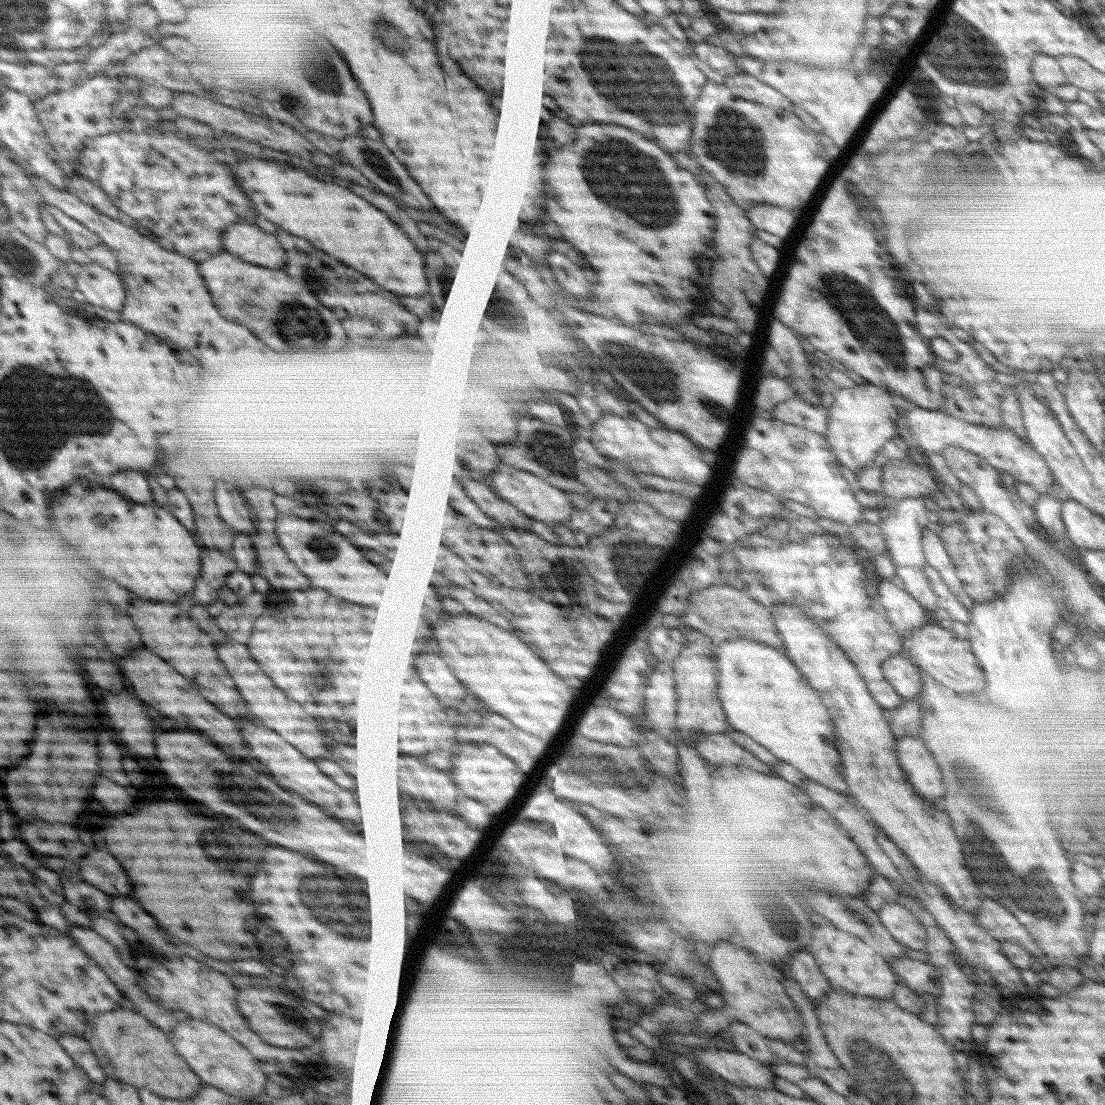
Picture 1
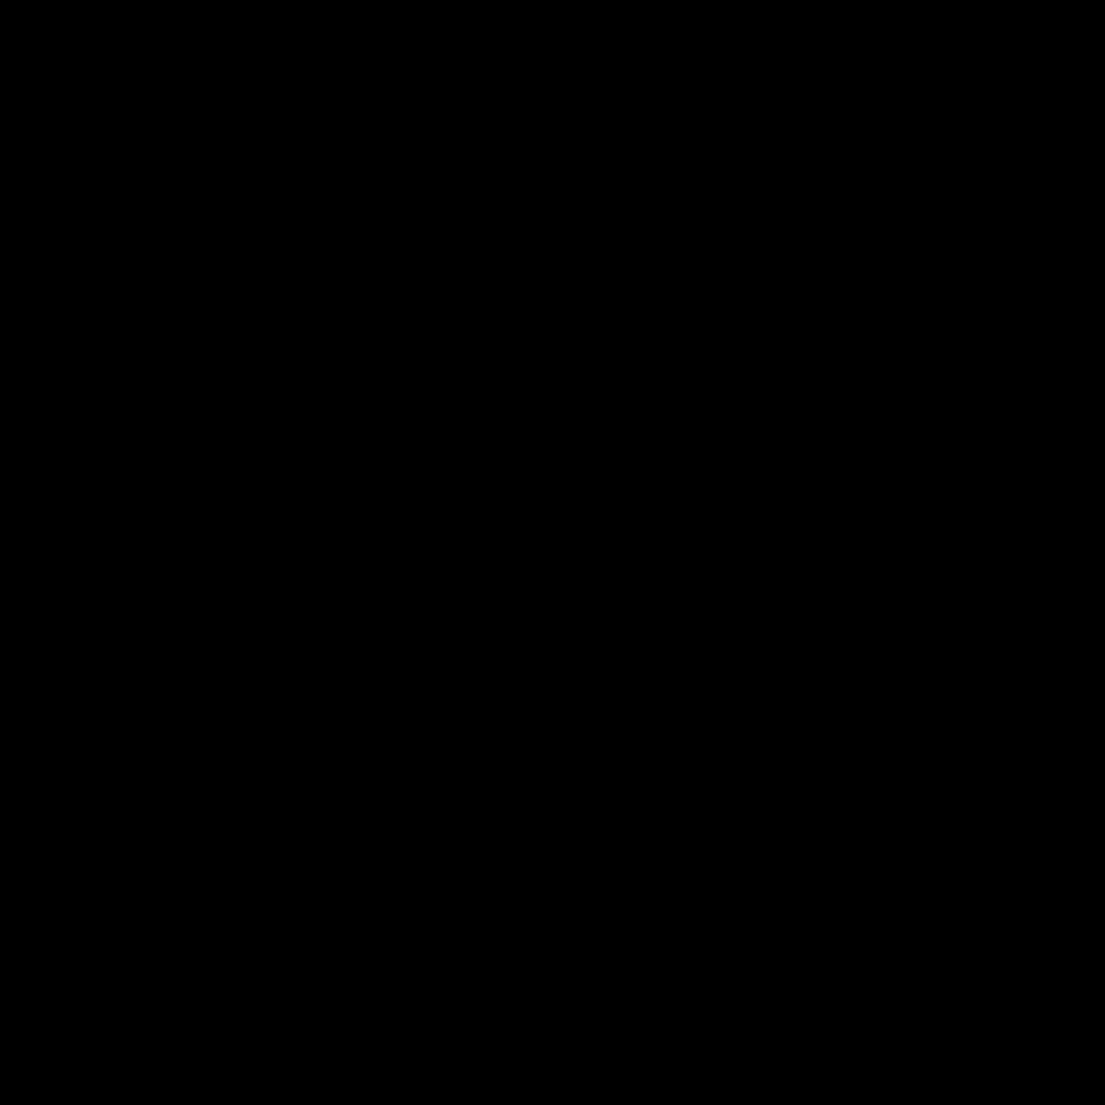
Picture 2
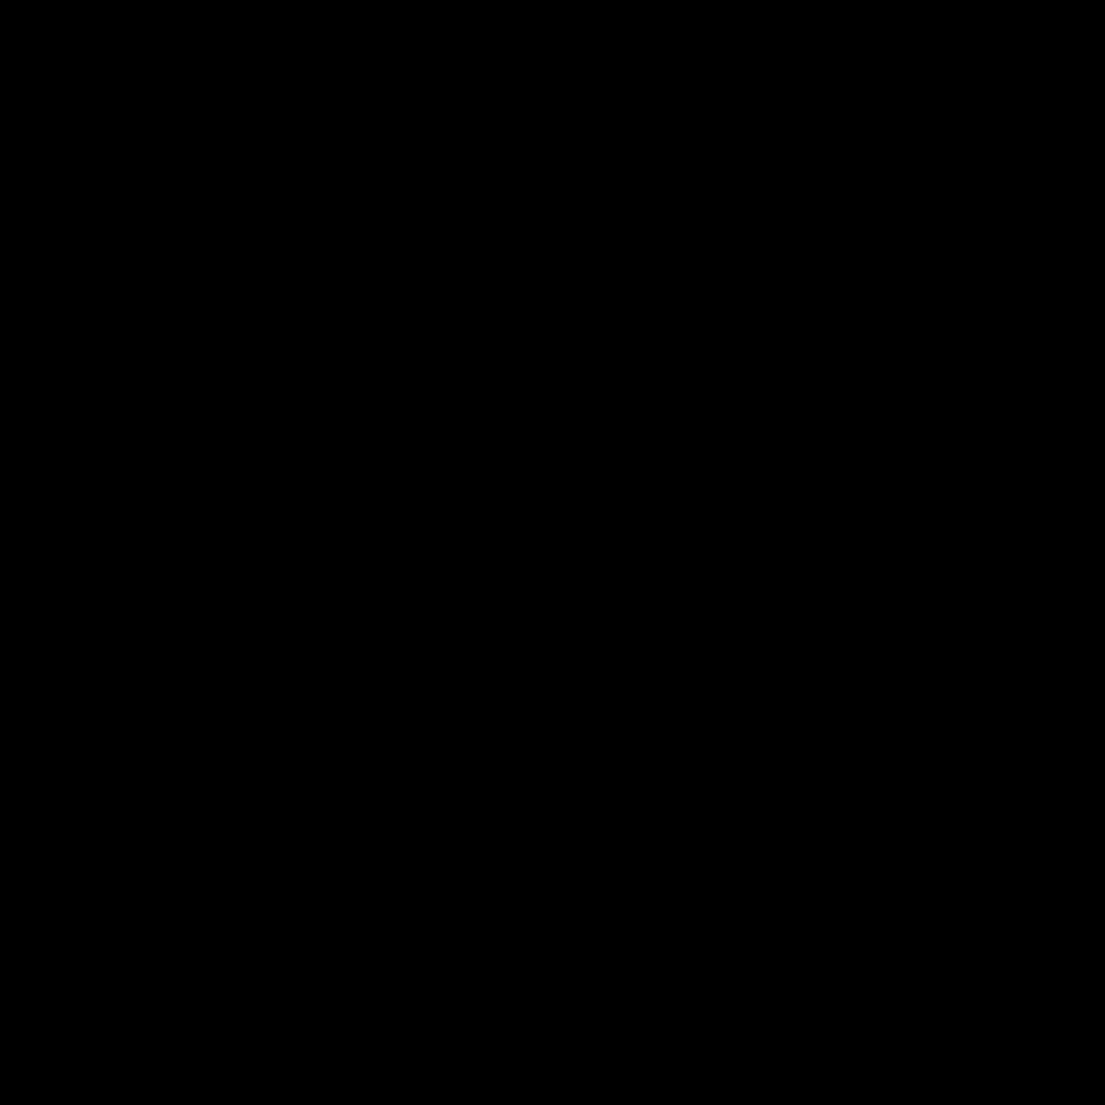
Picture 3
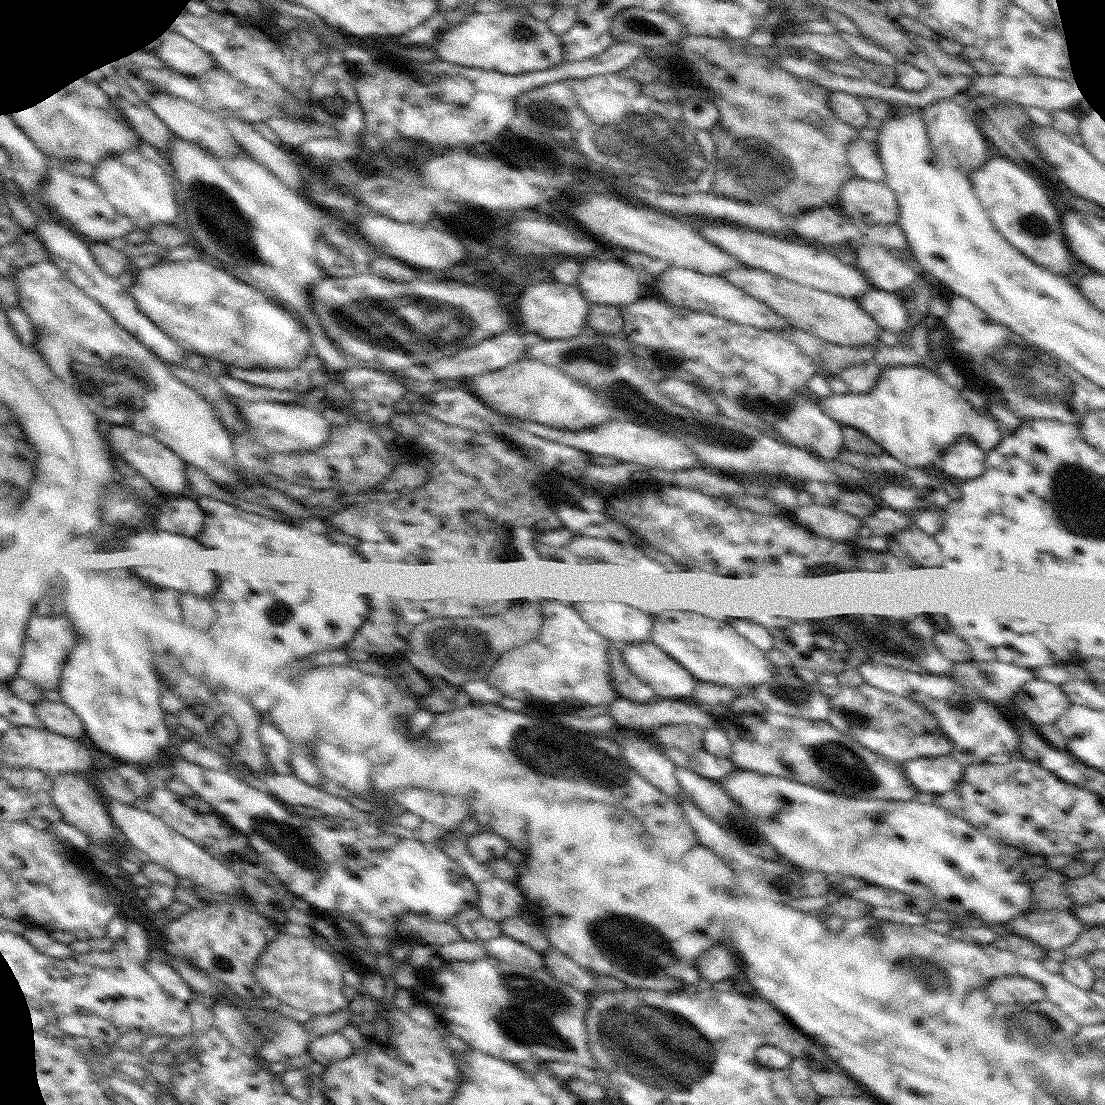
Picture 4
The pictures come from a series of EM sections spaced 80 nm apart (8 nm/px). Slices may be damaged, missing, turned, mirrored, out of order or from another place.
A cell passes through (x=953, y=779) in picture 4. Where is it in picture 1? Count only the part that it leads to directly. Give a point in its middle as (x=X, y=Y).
(x=255, y=246)

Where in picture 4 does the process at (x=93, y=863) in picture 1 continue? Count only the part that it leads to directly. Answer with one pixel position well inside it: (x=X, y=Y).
(x=849, y=109)

